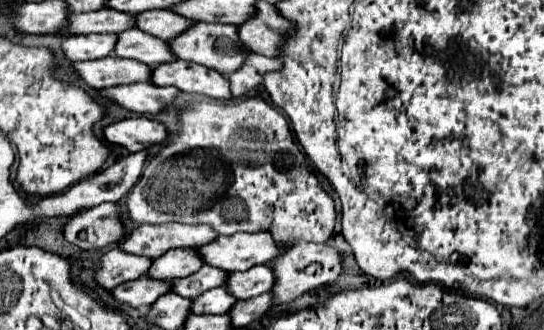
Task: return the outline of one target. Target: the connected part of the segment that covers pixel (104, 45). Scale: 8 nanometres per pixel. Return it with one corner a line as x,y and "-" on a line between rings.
73,35
63,41
63,53
69,61
93,61
109,57
115,51
117,35

